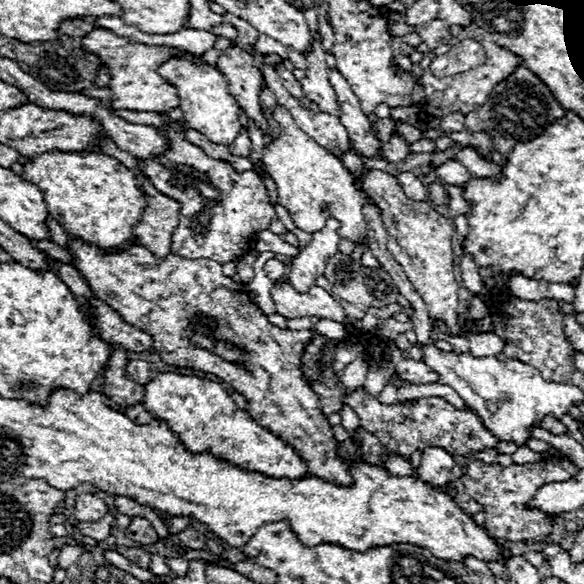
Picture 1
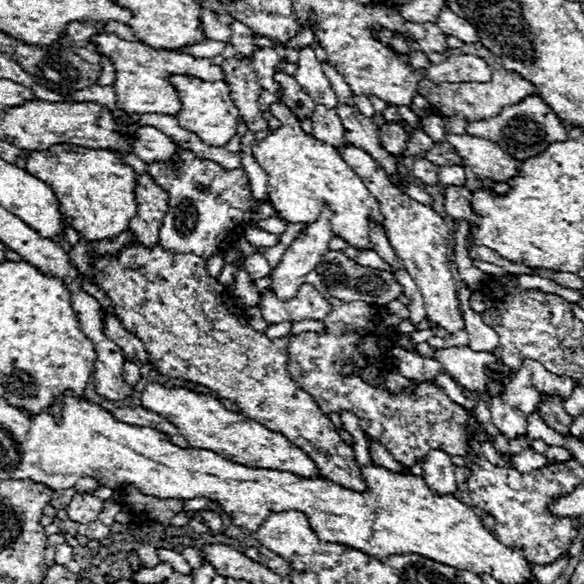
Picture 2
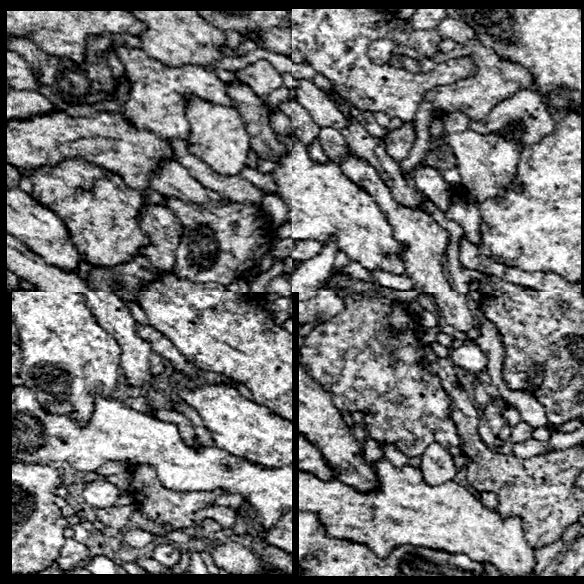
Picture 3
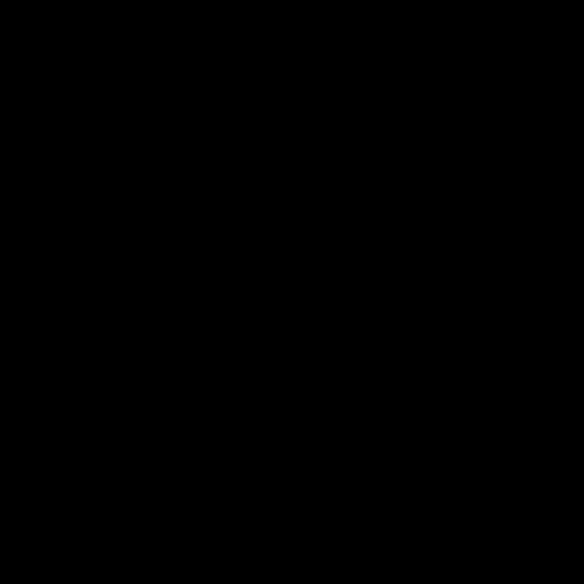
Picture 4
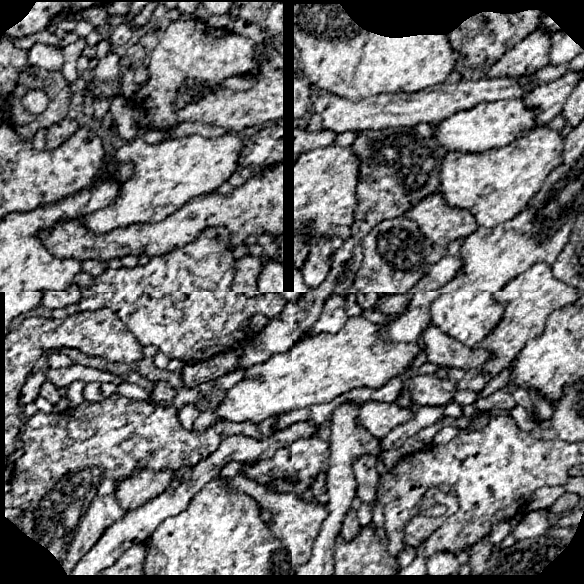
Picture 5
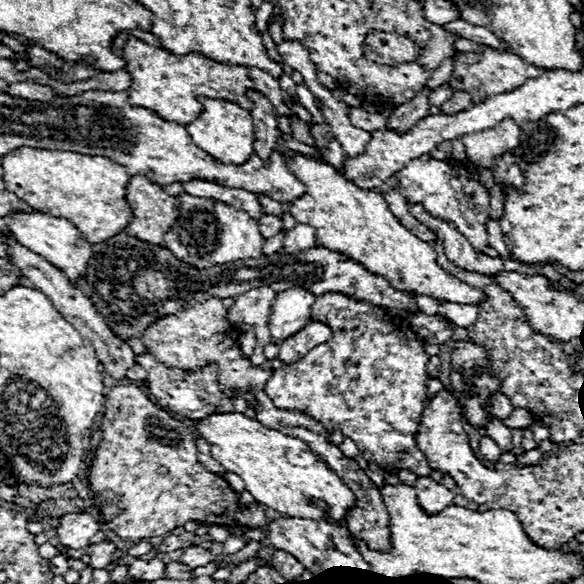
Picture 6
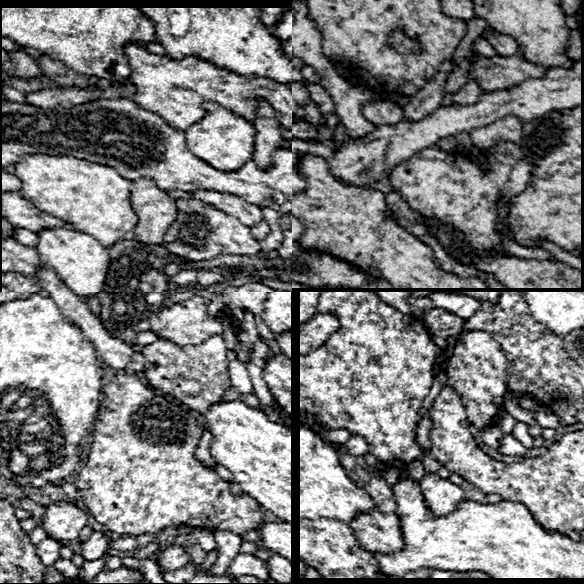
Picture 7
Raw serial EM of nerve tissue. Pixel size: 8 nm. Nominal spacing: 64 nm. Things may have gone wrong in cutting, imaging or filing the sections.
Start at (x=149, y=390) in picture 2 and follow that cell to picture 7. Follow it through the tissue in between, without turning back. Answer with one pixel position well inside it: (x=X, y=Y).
(x=278, y=469)

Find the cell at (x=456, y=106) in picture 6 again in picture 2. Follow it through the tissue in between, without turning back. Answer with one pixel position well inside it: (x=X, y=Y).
(x=456, y=126)

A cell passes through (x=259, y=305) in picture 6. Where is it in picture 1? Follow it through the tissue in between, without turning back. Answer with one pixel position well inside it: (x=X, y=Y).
(x=275, y=271)

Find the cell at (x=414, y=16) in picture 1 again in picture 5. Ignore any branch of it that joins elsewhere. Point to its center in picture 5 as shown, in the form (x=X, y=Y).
(x=441, y=564)

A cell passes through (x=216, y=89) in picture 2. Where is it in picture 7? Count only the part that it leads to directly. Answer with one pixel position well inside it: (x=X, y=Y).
(x=222, y=139)

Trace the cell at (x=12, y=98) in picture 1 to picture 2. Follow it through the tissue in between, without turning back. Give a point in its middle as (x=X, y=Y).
(x=0, y=96)

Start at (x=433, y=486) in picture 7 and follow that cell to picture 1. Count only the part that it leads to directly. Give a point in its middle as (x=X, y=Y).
(x=435, y=463)

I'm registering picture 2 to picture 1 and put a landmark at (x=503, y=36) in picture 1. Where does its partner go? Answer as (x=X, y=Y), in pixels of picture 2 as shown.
(x=511, y=60)

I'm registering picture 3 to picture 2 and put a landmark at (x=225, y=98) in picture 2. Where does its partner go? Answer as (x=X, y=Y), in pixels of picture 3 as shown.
(x=230, y=119)

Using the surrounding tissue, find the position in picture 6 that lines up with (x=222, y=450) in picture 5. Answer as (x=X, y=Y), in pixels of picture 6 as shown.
(x=474, y=262)

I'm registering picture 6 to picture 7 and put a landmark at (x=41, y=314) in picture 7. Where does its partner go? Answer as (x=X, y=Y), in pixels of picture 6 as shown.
(x=37, y=312)

